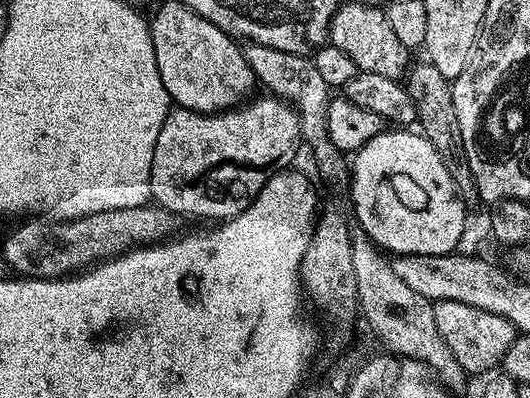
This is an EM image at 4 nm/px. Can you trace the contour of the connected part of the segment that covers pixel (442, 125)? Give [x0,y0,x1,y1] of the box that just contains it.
[404,60,479,204]

